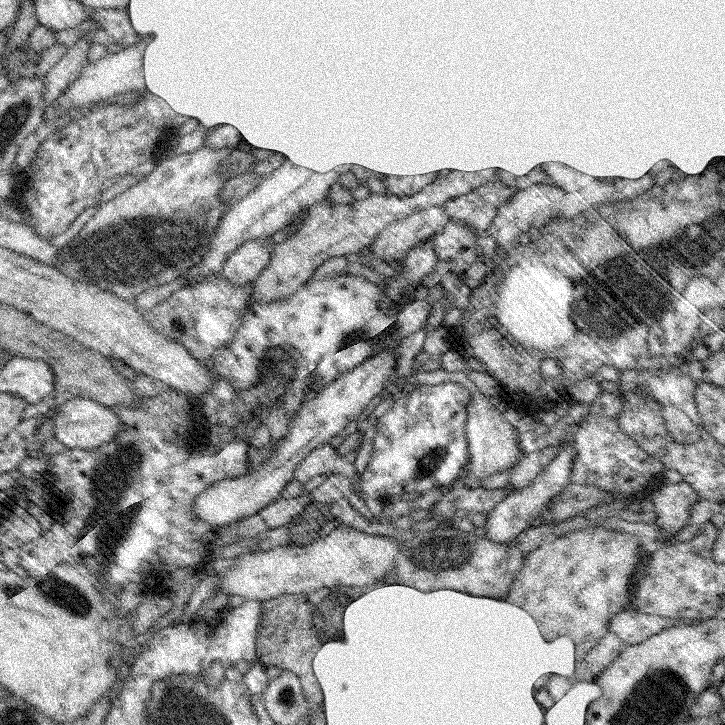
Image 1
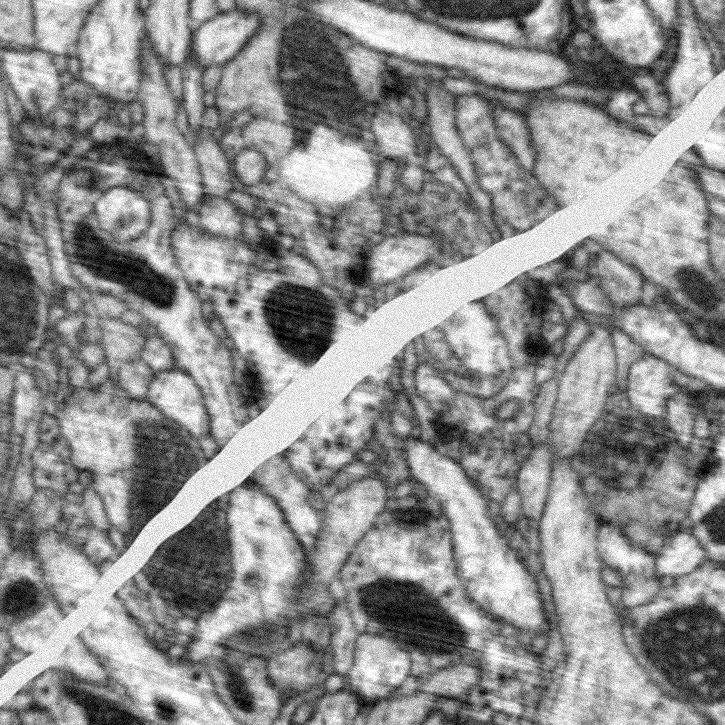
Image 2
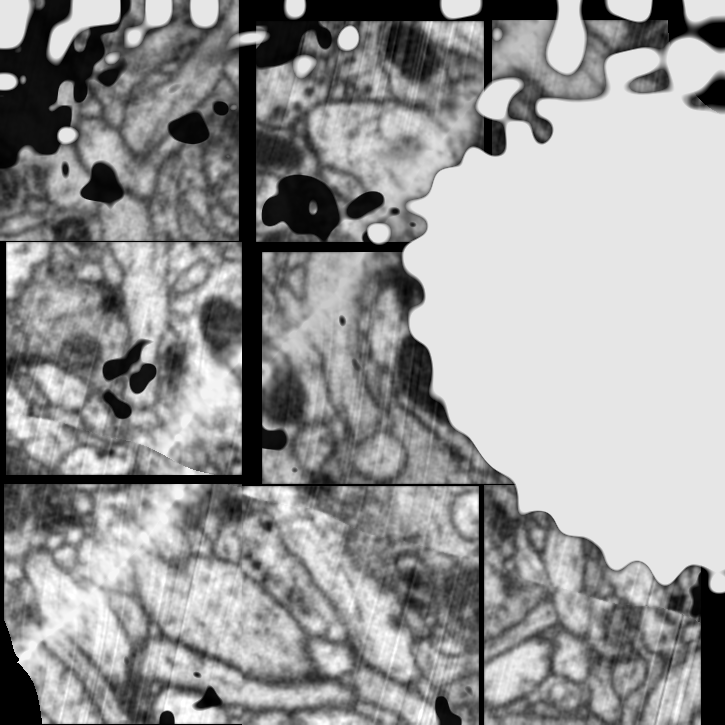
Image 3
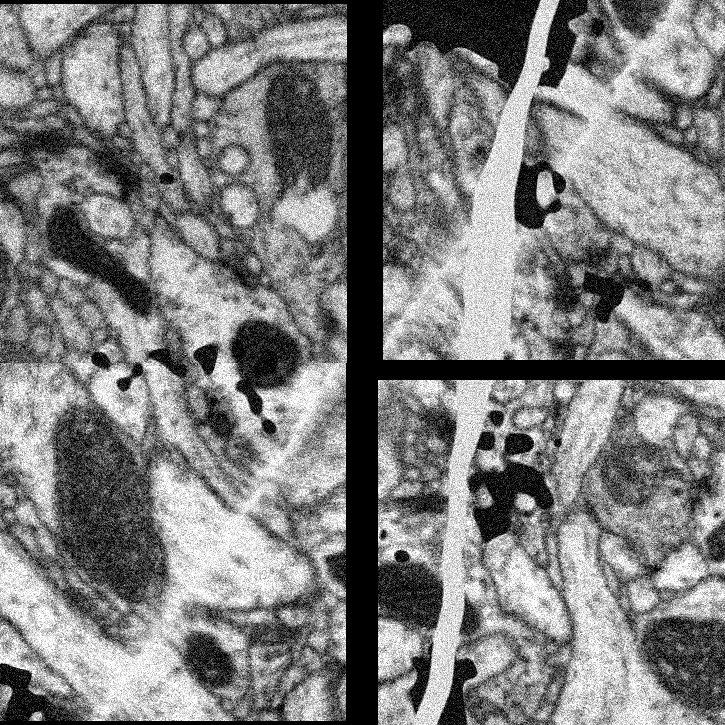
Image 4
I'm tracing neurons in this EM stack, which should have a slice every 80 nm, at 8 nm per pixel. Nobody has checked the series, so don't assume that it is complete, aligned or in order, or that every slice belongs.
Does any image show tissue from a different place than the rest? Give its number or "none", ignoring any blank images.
none

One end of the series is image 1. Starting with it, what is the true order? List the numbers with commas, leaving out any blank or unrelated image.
1, 2, 4, 3

